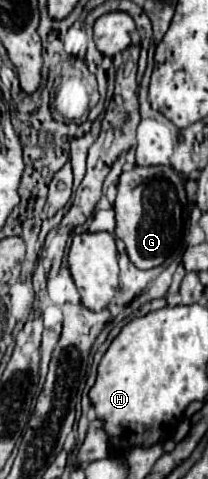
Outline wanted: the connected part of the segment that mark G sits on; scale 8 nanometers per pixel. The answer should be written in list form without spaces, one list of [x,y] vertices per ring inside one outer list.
[[[169,165],[157,167],[133,167],[123,173],[117,185],[115,199],[117,227],[115,235],[125,241],[129,259],[139,269],[151,269],[161,265],[177,247],[181,247],[189,229],[189,207],[185,195],[185,181]]]

